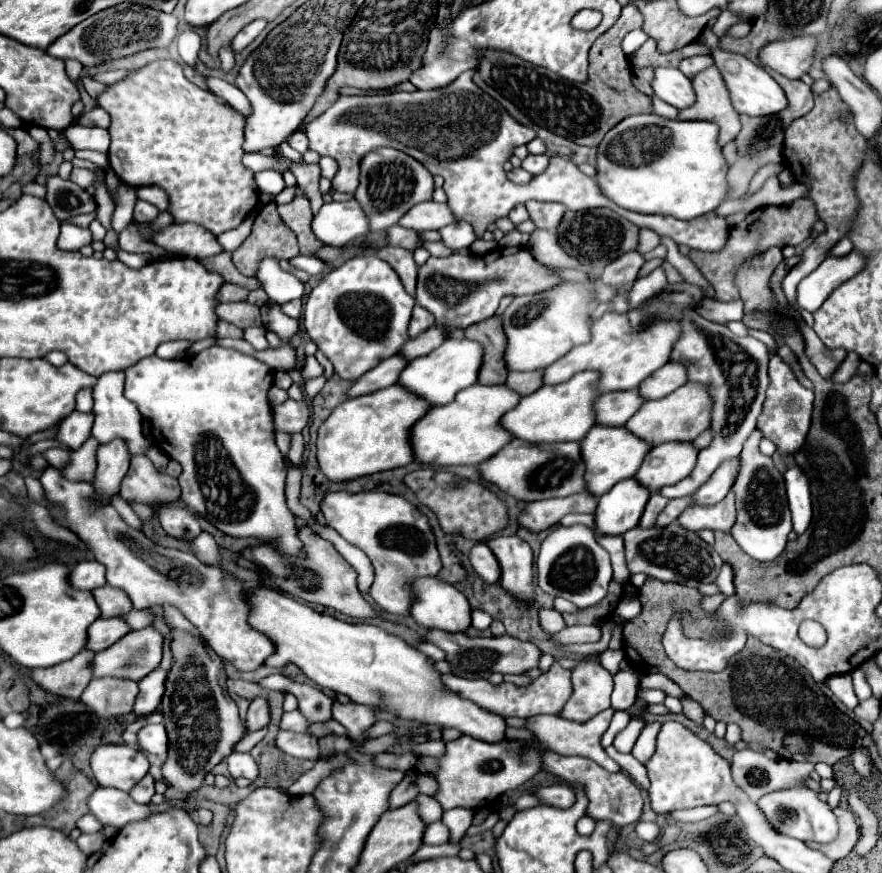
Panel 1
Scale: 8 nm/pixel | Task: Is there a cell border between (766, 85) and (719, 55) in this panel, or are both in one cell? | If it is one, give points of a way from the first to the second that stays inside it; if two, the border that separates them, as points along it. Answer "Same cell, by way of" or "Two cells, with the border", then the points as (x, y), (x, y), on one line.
Same cell, by way of (729, 77)

